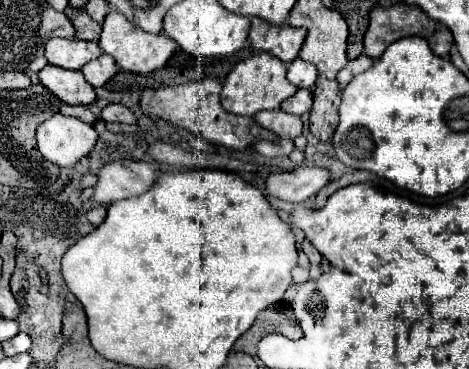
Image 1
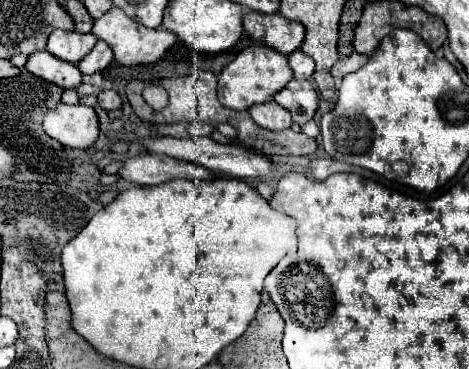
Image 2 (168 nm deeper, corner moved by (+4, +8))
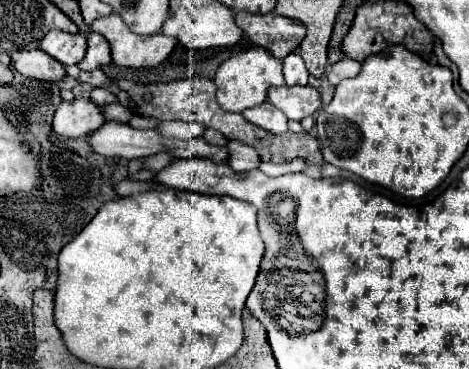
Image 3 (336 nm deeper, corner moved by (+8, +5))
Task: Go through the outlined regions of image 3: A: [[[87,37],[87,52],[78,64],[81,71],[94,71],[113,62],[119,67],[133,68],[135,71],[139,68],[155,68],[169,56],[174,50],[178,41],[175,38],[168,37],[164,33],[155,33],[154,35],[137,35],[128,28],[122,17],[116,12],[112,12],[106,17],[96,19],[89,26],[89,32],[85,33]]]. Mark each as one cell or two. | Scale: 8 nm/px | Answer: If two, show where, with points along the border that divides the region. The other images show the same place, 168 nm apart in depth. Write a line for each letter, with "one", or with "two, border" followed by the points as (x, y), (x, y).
A: two, border (89, 31), (97, 32), (108, 43), (112, 61)

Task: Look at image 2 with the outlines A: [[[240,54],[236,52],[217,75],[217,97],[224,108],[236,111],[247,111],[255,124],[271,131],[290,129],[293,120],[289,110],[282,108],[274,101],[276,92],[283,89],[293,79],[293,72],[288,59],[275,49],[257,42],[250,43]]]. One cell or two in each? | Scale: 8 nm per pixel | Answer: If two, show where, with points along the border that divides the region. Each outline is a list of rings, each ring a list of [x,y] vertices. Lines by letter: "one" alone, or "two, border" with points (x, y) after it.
A: two, border (272, 99), (254, 103), (247, 111)

